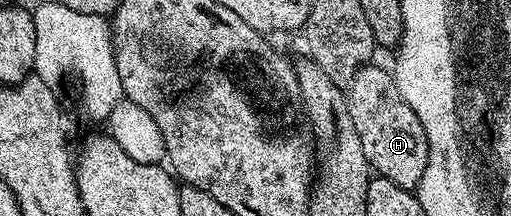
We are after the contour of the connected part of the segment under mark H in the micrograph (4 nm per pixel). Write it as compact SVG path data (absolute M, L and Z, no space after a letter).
M375 65L361 67L349 84L346 99L351 121L370 169L376 175L395 182L395 186L413 190L423 178L429 144L418 115L399 94L392 73L386 67L383 69Z

